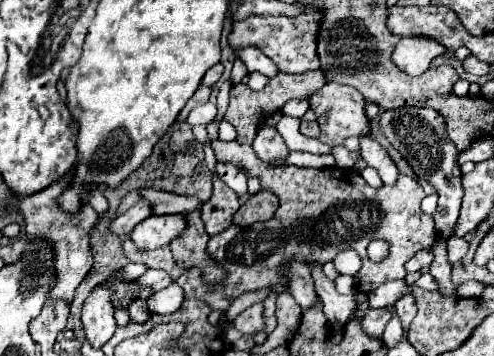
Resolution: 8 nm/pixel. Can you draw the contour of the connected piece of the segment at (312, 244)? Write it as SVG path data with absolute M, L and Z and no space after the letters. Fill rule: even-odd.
M195 126L193 134L201 144L209 142L217 160L243 166L249 174L259 178L261 184L263 178L269 178L269 184L271 178L279 178L271 184L271 188L273 192L281 192L281 204L269 222L261 222L249 228L229 226L227 230L223 230L223 234L217 234L209 240L207 254L215 258L215 262L219 262L219 266L225 270L223 282L207 284L201 277L202 271L199 268L189 268L179 276L177 284L185 290L185 296L201 298L213 310L229 308L231 300L243 292L275 286L279 284L279 280L281 284L287 284L287 278L283 276L283 262L289 258L299 258L309 266L313 260L325 264L333 260L335 254L347 248L357 250L363 258L363 268L355 276L355 288L357 292L369 294L387 280L405 278L403 264L409 258L413 258L419 250L431 246L435 240L433 218L421 214L419 210L419 204L423 200L423 188L415 178L407 174L399 174L397 184L383 186L377 190L371 188L355 170L311 170L285 164L269 166L257 158L255 150L249 144L209 140L203 126ZM411 216L419 218L419 228L411 228L407 224ZM377 238L383 238L391 244L389 258L385 258L379 264L371 262L367 256L367 244Z

